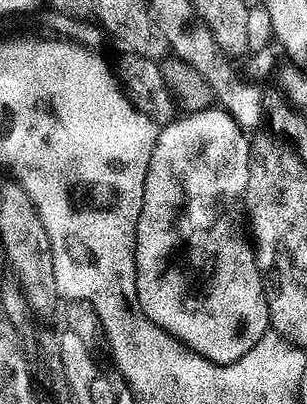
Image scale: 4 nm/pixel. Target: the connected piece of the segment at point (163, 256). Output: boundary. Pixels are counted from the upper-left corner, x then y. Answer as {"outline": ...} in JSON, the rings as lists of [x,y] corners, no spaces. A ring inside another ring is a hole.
{"outline":[[[212,107],[205,111],[197,111],[196,113],[183,113],[175,120],[167,125],[162,126],[157,135],[157,143],[153,149],[153,155],[149,161],[149,171],[145,177],[145,195],[141,203],[141,215],[137,219],[137,231],[135,232],[135,274],[137,275],[137,299],[141,303],[141,311],[153,323],[157,323],[157,327],[161,327],[171,337],[175,337],[187,349],[193,350],[197,355],[201,355],[207,361],[212,361],[214,365],[231,365],[234,361],[239,361],[241,355],[245,355],[245,351],[249,351],[256,343],[263,338],[271,329],[271,320],[269,319],[269,307],[265,299],[265,291],[263,290],[263,280],[259,274],[257,267],[257,259],[255,258],[255,247],[252,238],[249,236],[248,226],[245,224],[245,198],[247,196],[247,184],[249,183],[249,159],[251,158],[251,141],[248,134],[240,127],[233,118],[227,114],[227,110],[222,107]]]}

